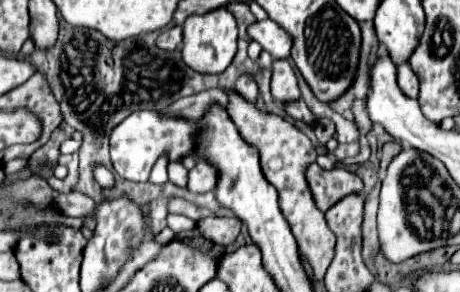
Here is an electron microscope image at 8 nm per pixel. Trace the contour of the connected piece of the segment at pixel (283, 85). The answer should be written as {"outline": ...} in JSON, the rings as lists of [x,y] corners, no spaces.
{"outline":[[[286,60],[274,62],[274,76],[272,76],[272,96],[278,104],[290,104],[300,100],[298,82],[294,76],[294,70]]]}

